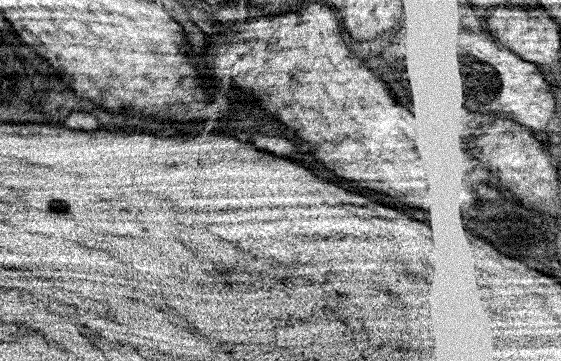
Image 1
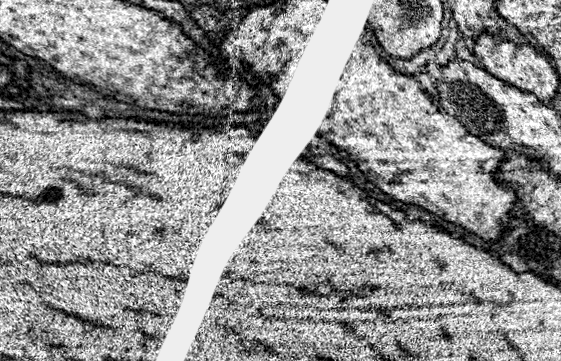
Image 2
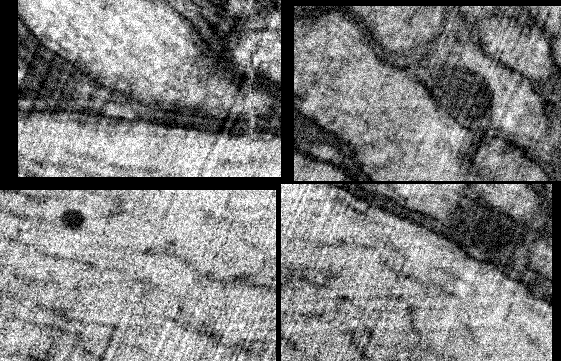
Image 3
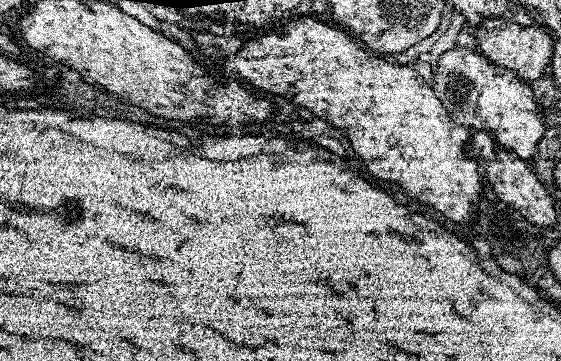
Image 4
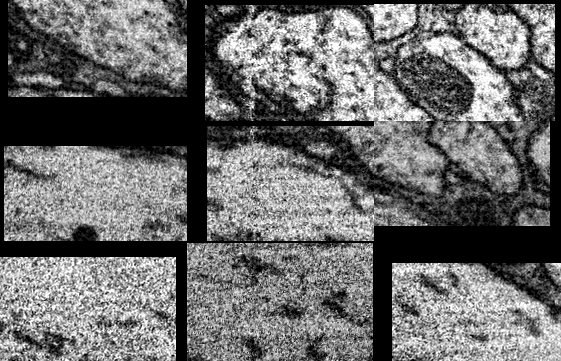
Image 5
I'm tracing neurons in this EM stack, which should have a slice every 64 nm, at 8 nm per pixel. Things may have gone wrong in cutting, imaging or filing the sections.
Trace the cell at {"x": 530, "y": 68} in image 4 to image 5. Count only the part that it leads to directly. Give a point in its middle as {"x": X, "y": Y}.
{"x": 503, "y": 37}

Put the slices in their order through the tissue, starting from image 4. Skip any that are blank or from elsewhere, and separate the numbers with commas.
4, 2, 3, 1, 5

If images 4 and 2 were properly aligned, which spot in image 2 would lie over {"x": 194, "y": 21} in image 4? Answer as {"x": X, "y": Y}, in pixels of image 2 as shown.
{"x": 198, "y": 0}

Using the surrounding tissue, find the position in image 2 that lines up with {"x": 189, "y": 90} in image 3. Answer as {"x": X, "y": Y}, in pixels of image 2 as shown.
{"x": 173, "y": 87}

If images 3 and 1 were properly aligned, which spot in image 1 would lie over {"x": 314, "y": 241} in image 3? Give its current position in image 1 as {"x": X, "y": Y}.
{"x": 307, "y": 235}

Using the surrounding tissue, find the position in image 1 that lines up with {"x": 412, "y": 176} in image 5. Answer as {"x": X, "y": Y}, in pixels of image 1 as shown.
{"x": 411, "y": 191}

